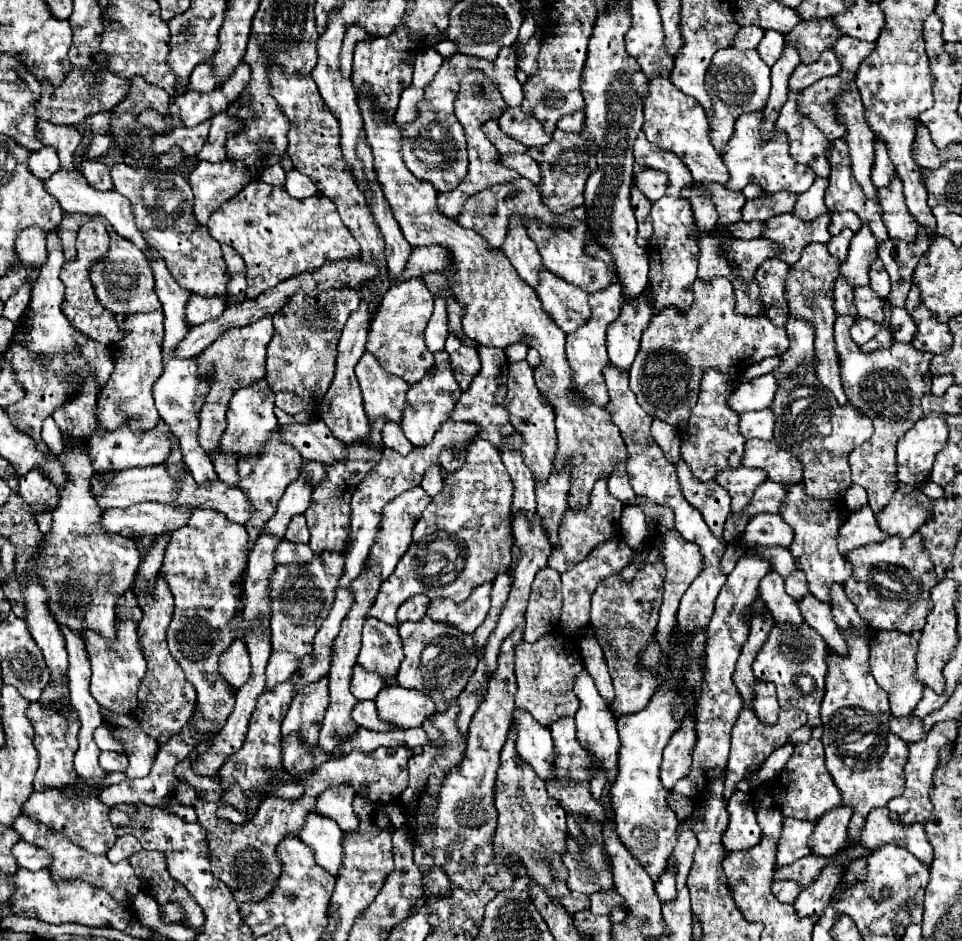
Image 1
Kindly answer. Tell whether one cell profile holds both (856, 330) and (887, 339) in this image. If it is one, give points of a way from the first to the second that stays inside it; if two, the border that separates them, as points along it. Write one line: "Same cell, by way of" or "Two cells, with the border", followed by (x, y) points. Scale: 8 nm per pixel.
Two cells, with the border (860, 347), (864, 346), (869, 340), (872, 340), (873, 336), (877, 335), (877, 332), (881, 329), (882, 325)

